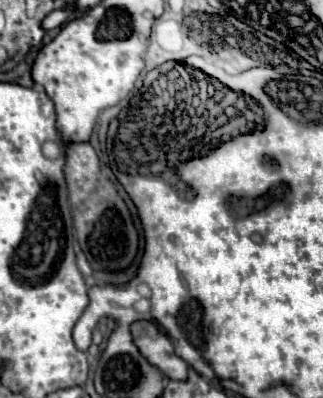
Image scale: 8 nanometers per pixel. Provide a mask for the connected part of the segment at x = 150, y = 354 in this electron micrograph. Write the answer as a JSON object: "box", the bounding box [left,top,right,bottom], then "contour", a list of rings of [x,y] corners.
{"box":[130,321,188,381],"contour":[[[134,321],[130,325],[130,333],[142,357],[158,371],[162,371],[164,377],[180,379],[180,381],[186,379],[186,371],[188,371],[186,361],[176,357],[172,341],[168,339],[168,335],[158,331],[154,321]]]}

